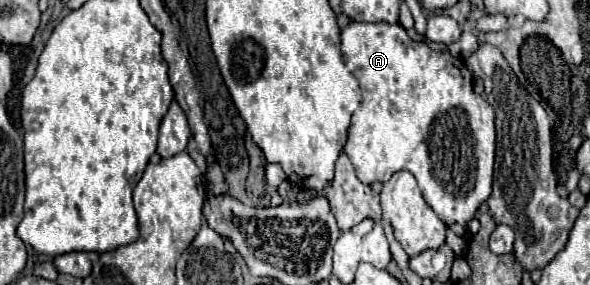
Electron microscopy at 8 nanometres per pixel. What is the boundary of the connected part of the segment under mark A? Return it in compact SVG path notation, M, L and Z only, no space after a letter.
M351 22L341 30L341 52L345 66L359 80L363 102L351 118L345 154L355 166L357 178L363 184L387 182L393 172L409 170L425 202L447 224L465 226L475 210L489 198L495 162L495 110L473 92L473 74L463 58L449 52L435 52L425 42L415 42L407 36L401 24L387 22Z

